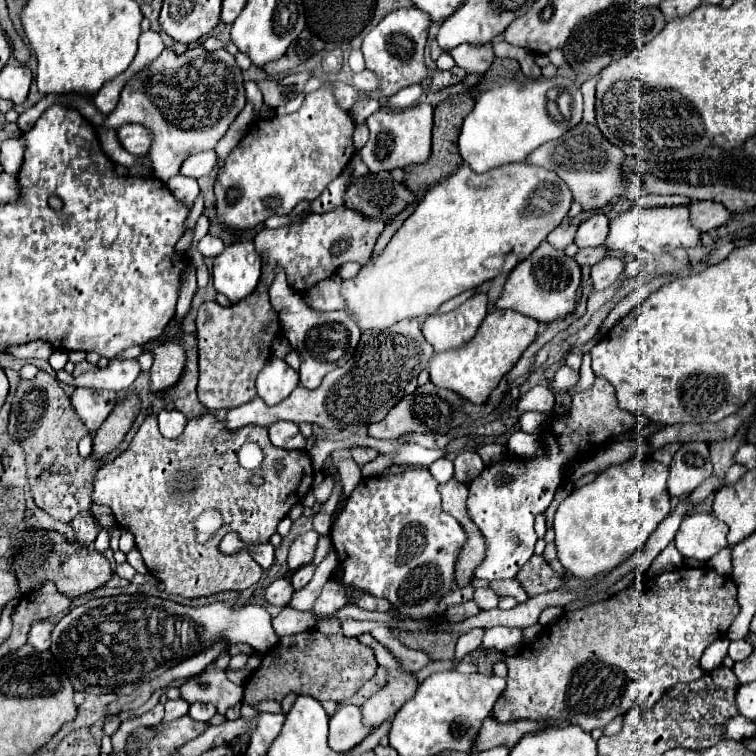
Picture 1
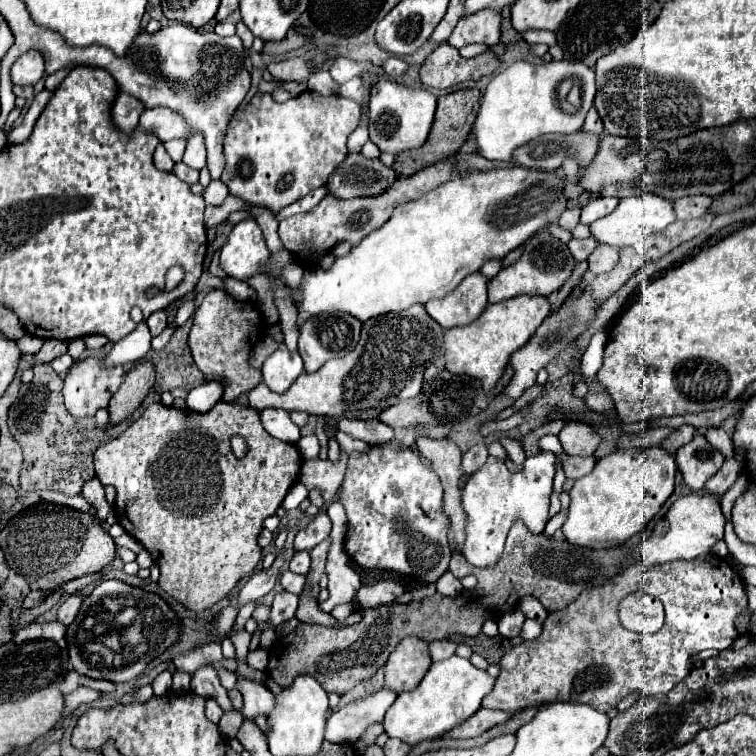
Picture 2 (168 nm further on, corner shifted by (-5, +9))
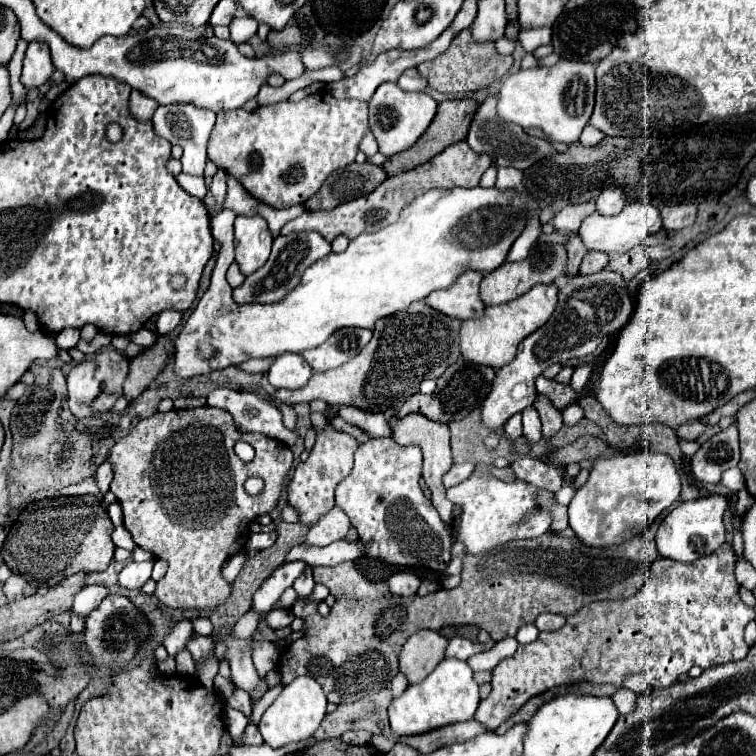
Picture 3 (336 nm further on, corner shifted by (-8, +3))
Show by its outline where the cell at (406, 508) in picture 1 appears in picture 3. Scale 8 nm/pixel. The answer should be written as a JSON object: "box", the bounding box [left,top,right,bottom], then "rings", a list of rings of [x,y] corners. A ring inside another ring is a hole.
{"box":[335,439,451,571],"rings":[[[371,439],[355,451],[353,471],[335,489],[335,505],[351,519],[351,525],[357,529],[359,539],[367,549],[367,557],[385,561],[387,565],[427,565],[431,571],[445,571],[451,561],[451,531],[421,489],[419,479],[421,451],[415,445],[403,447],[393,439]]]}

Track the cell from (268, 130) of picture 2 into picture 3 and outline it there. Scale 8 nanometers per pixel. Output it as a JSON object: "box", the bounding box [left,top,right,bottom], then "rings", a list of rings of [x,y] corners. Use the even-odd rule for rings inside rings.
{"box":[207,91,367,209],"rings":[[[319,91],[301,99],[299,103],[281,101],[275,105],[261,105],[255,111],[233,109],[217,115],[207,155],[217,165],[229,171],[255,199],[275,209],[303,205],[323,185],[323,181],[339,167],[355,161],[359,141],[367,129],[367,103],[355,99],[335,99],[329,91]]]}

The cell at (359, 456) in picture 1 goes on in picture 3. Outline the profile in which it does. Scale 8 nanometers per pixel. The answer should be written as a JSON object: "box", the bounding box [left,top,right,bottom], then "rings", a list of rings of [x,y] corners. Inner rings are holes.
{"box":[339,407,391,439],"rings":[[[341,407],[339,409],[339,415],[359,427],[361,431],[365,431],[371,439],[377,439],[377,437],[391,437],[391,425],[389,421],[385,419],[383,413],[363,413],[361,409],[353,409],[353,407]]]}

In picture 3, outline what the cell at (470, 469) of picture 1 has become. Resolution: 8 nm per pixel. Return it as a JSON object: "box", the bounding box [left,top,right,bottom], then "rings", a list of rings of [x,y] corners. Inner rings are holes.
{"box":[443,463,475,487],"rings":[[[461,463],[461,465],[453,465],[445,477],[443,477],[443,485],[445,487],[453,487],[453,485],[459,485],[461,481],[465,481],[471,473],[473,473],[475,465],[473,463]]]}

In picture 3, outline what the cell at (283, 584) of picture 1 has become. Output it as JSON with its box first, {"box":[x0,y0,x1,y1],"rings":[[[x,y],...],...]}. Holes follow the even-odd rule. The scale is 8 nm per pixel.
{"box":[293,567,315,597],"rings":[[[307,567],[307,569],[303,571],[303,575],[295,579],[293,589],[297,591],[299,597],[309,597],[311,591],[313,591],[313,587],[315,587],[315,581],[313,581],[313,575],[311,575],[311,567]]]}

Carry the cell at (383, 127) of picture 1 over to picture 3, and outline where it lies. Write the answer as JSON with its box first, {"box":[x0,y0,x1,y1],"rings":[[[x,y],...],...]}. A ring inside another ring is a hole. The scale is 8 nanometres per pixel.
{"box":[369,83,437,157],"rings":[[[383,83],[375,91],[375,97],[369,101],[369,125],[379,143],[379,153],[393,157],[405,149],[411,149],[415,141],[425,133],[437,113],[437,101],[427,93],[409,93],[399,89],[397,83]]]}

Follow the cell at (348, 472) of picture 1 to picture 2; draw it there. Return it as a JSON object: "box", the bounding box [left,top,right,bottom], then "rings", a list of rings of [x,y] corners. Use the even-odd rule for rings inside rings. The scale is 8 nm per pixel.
{"box":[336,431,368,453],"rings":[[[336,431],[336,439],[340,443],[340,447],[346,451],[346,453],[352,453],[352,451],[366,451],[368,445],[360,439],[352,439],[352,435],[344,433],[344,431]]]}

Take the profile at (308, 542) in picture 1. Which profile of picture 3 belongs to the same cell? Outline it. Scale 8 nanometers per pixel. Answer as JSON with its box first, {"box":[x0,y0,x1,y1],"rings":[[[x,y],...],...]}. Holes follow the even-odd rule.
{"box":[305,507,351,547],"rings":[[[333,507],[323,517],[319,517],[319,521],[315,525],[309,527],[309,531],[305,535],[305,543],[319,545],[319,547],[329,545],[333,541],[343,539],[347,535],[349,527],[351,527],[349,517],[339,507]]]}

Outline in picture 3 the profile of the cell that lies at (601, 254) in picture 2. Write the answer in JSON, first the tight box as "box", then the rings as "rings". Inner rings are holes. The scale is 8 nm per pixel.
{"box":[579,251,609,275],"rings":[[[591,251],[585,255],[579,273],[581,275],[591,275],[591,273],[599,273],[601,269],[605,269],[609,263],[609,255],[601,253],[601,251]]]}

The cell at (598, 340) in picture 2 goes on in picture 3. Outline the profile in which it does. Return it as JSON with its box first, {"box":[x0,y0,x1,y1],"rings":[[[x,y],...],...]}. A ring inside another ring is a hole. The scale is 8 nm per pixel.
{"box":[571,363,593,391],"rings":[[[583,363],[581,367],[577,367],[575,373],[573,373],[573,379],[571,379],[571,387],[575,391],[581,391],[589,383],[591,373],[593,373],[593,365],[591,363]]]}

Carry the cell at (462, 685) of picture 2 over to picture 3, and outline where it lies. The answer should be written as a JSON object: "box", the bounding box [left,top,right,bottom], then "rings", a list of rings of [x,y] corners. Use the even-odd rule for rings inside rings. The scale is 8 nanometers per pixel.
{"box":[389,659,479,739],"rings":[[[443,659],[435,671],[427,675],[427,679],[417,685],[409,685],[401,697],[391,701],[389,721],[393,737],[401,739],[409,735],[423,735],[443,725],[469,721],[473,719],[479,701],[479,685],[473,679],[471,667],[459,659]]]}

